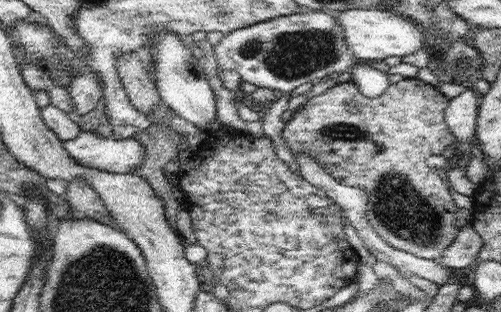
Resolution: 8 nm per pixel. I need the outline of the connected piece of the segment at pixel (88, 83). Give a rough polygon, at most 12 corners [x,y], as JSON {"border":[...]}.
{"border":[[98,73],[76,76],[69,89],[78,116],[103,98]]}

